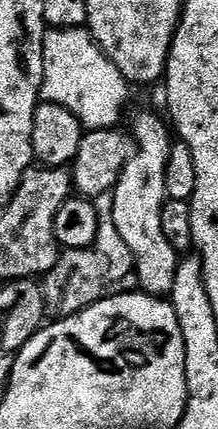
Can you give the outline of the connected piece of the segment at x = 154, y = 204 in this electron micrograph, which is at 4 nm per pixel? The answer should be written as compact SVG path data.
M143 111L129 124L136 145L135 156L120 173L111 203L111 216L115 218L117 231L135 254L134 274L139 275L138 286L146 294L156 297L170 296L181 258L180 252L169 245L165 232L161 230L161 209L168 200L166 166L173 144L172 128L164 123L157 116Z

